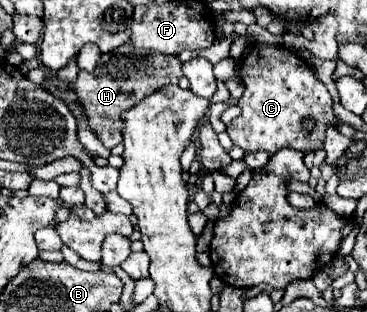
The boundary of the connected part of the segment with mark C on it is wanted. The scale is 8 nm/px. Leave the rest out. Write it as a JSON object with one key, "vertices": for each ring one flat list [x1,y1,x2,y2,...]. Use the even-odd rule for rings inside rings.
{"vertices":[[251,44,249,54,239,68,239,76,245,84,245,92,237,102,241,116,227,124,227,134,231,136,233,144,245,152,265,150,267,154,275,154,281,148,311,152,323,142,325,126,339,124,325,84,315,78,309,62,285,46],[307,118,315,122,313,130,305,128]]}

